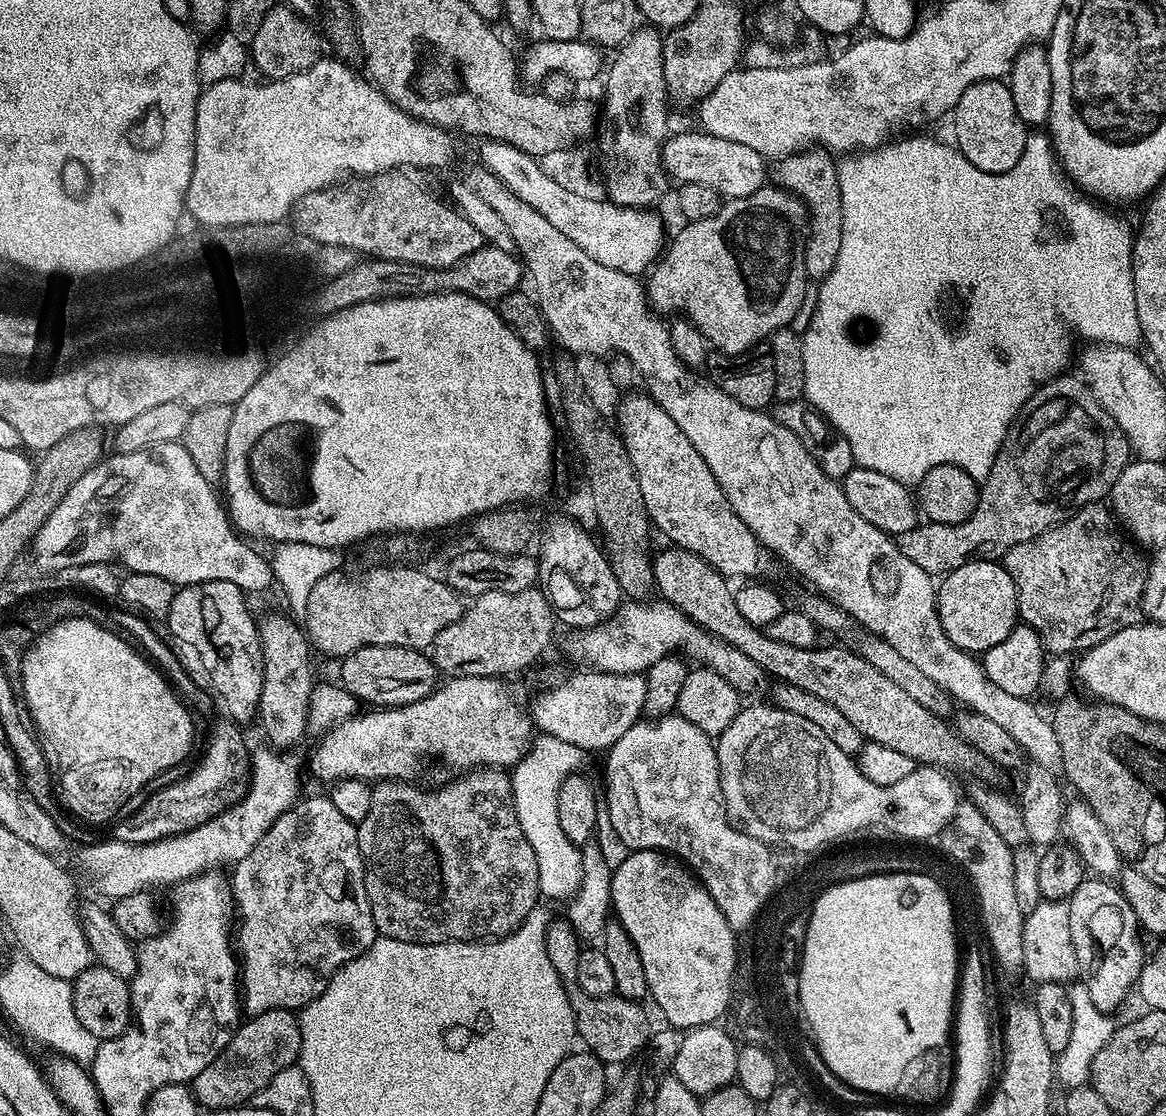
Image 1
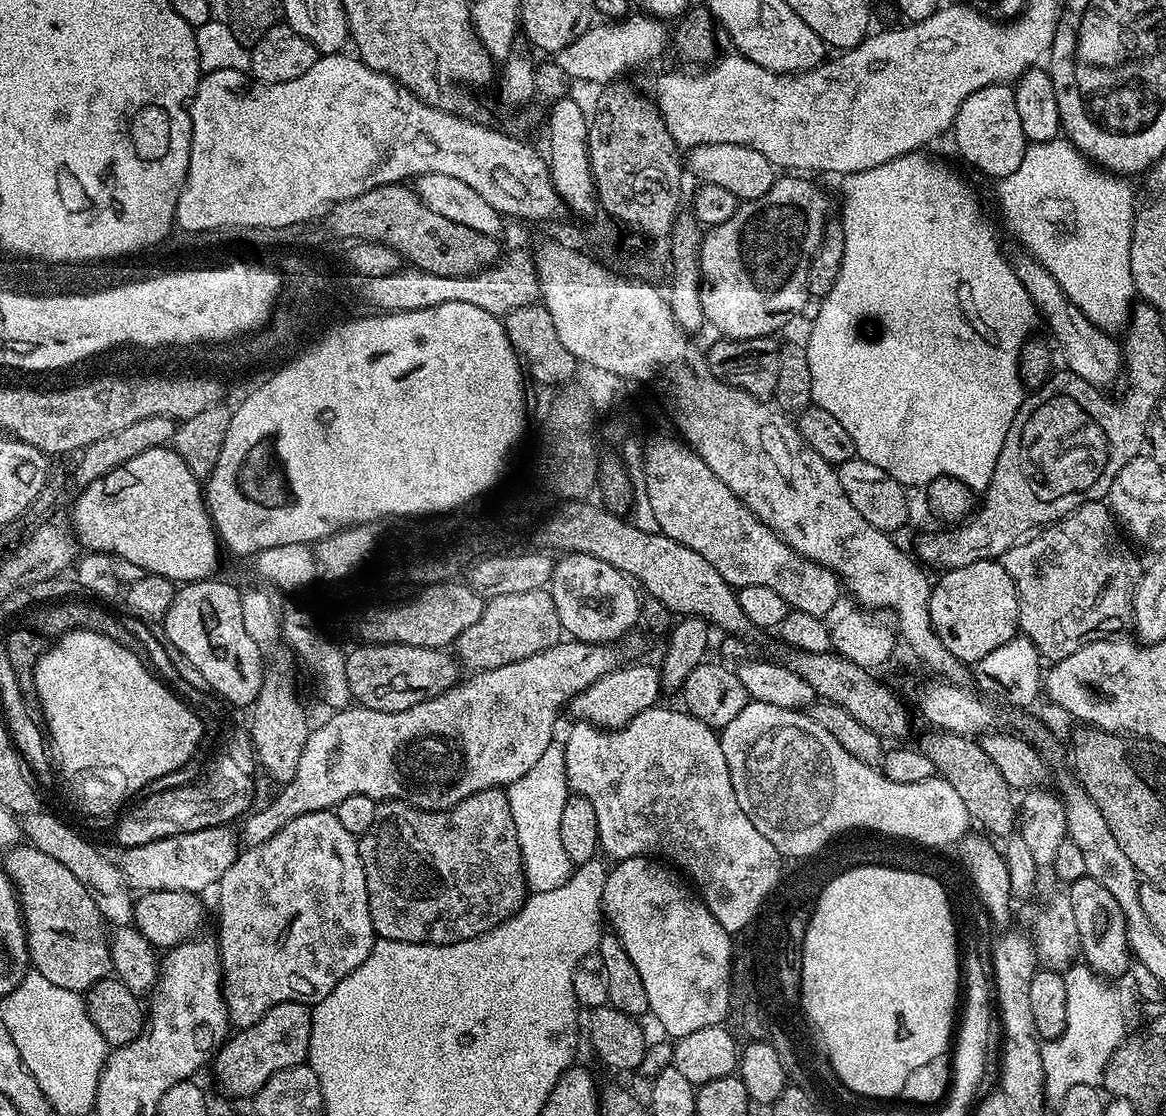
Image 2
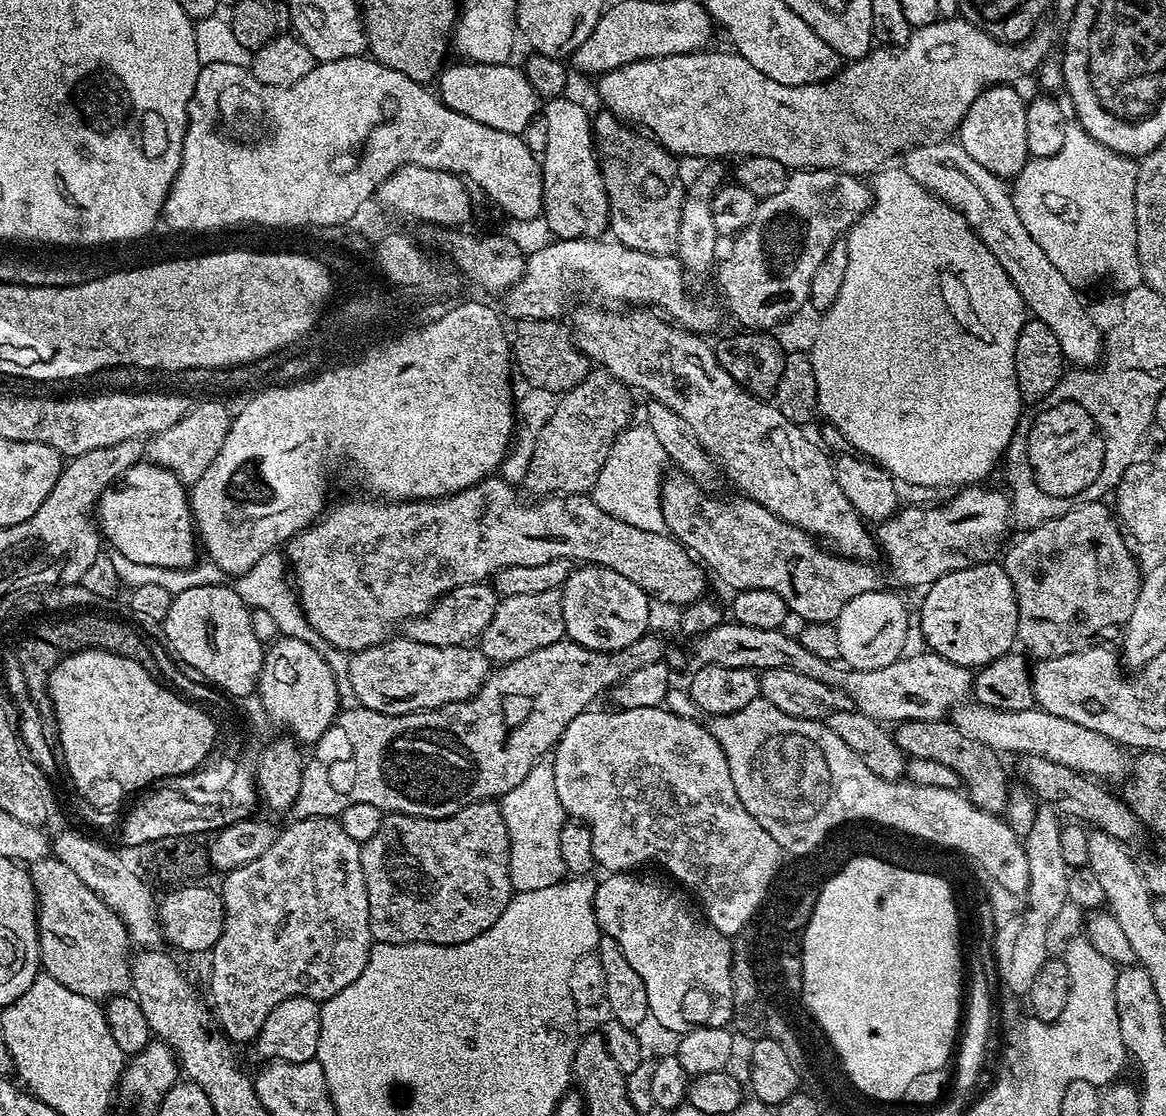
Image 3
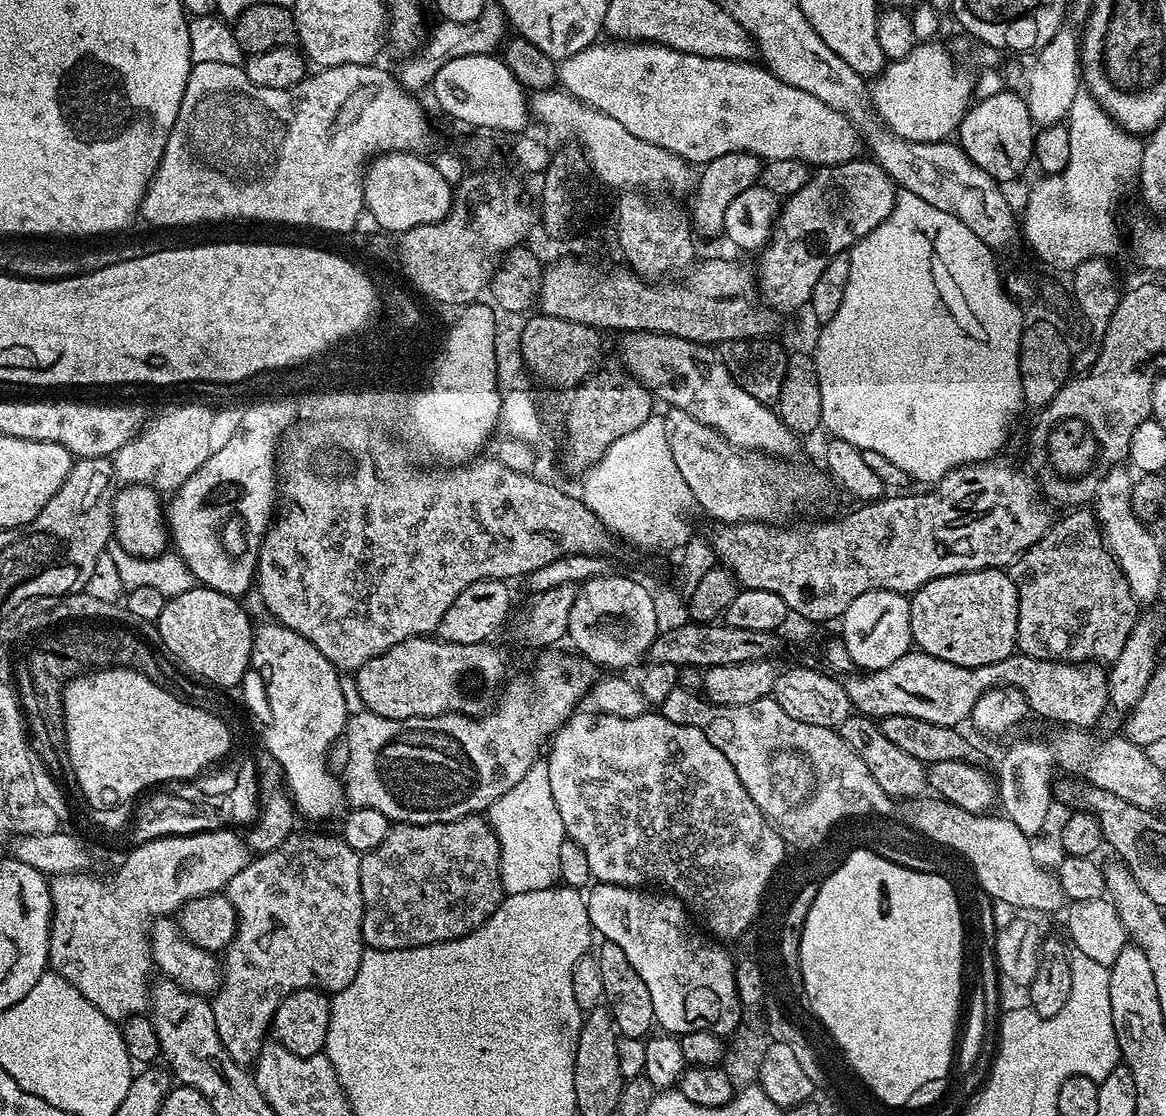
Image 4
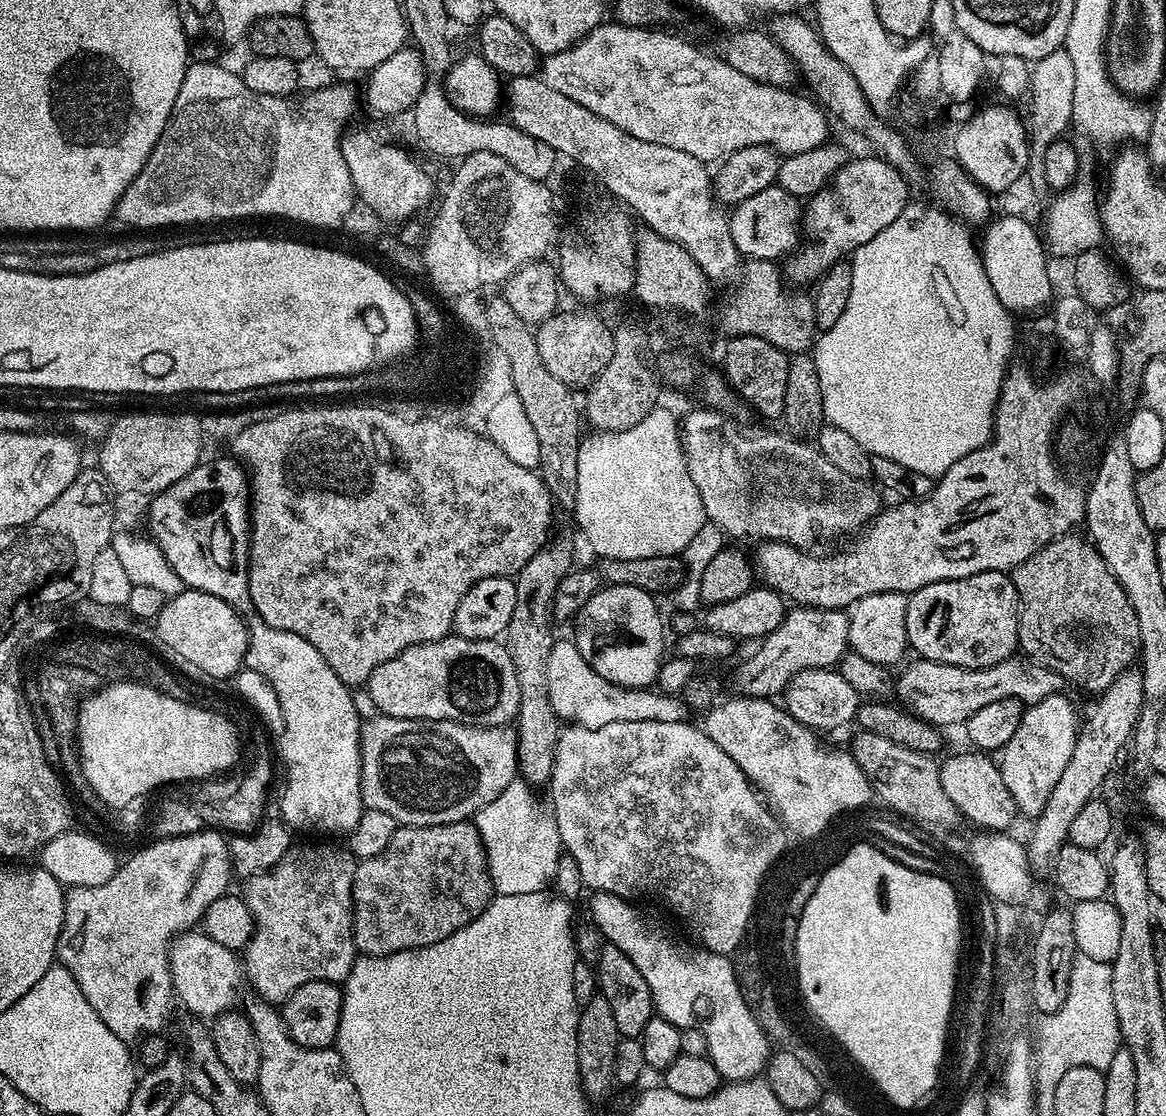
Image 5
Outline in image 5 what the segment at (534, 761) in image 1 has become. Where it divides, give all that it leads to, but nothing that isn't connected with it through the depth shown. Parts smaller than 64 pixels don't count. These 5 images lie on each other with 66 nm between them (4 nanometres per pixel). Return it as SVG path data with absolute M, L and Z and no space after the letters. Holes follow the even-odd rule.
M517 778L494 798L482 810L478 810L474 817L474 823L478 834L484 843L484 853L488 855L488 873L492 879L492 887L501 896L510 894L534 894L545 891L555 881L558 862L562 855L562 845L556 817L547 807L540 805L540 800L532 796L533 785L523 778Z

